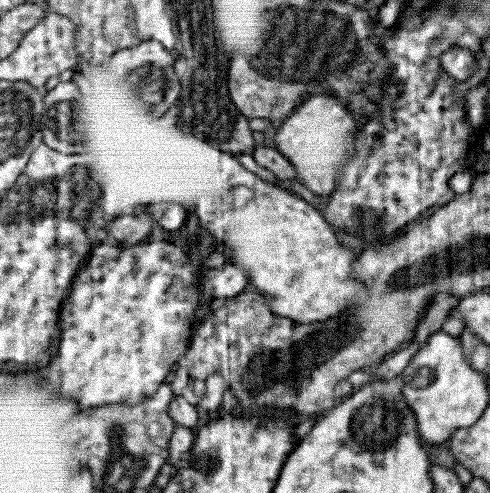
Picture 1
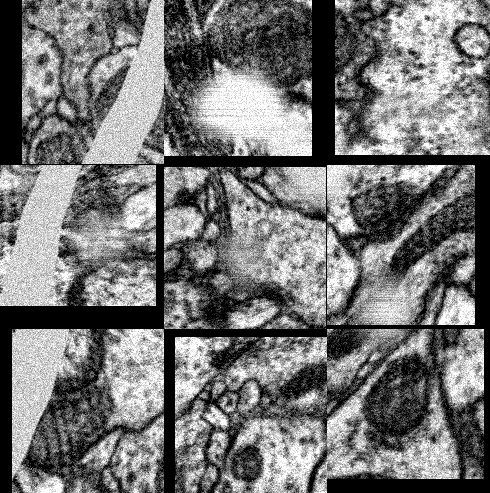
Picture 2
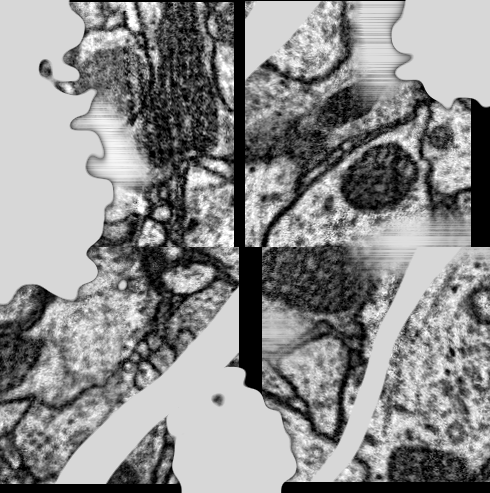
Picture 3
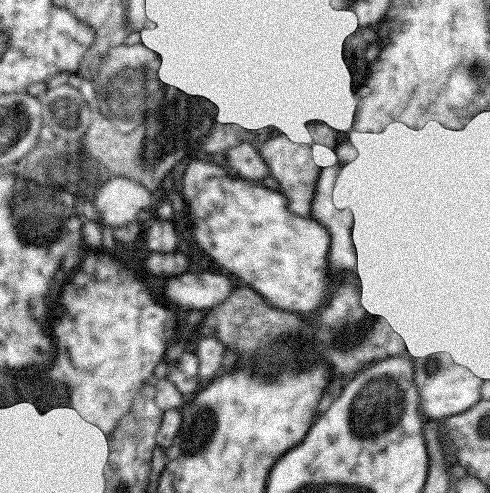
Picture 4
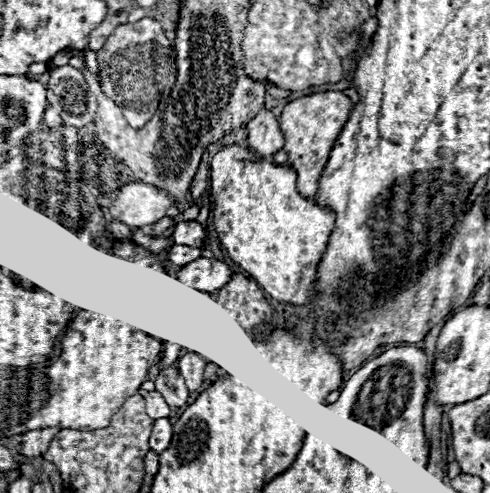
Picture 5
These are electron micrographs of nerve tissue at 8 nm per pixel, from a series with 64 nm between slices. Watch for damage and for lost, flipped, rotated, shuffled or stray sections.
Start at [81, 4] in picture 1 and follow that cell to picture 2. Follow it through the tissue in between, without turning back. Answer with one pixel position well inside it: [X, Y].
[75, 13]

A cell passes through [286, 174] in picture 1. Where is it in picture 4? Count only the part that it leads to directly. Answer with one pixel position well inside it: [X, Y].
[243, 159]

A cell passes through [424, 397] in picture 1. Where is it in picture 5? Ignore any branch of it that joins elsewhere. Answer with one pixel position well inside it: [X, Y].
[471, 352]

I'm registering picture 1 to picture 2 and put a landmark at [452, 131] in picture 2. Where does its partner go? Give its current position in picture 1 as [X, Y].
[427, 166]

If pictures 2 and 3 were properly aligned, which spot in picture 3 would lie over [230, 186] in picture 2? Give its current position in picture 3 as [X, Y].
[192, 170]

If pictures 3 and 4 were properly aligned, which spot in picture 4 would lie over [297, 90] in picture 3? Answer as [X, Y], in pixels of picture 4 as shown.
[299, 323]

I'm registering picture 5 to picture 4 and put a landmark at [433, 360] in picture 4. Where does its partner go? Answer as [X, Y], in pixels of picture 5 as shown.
[451, 345]

